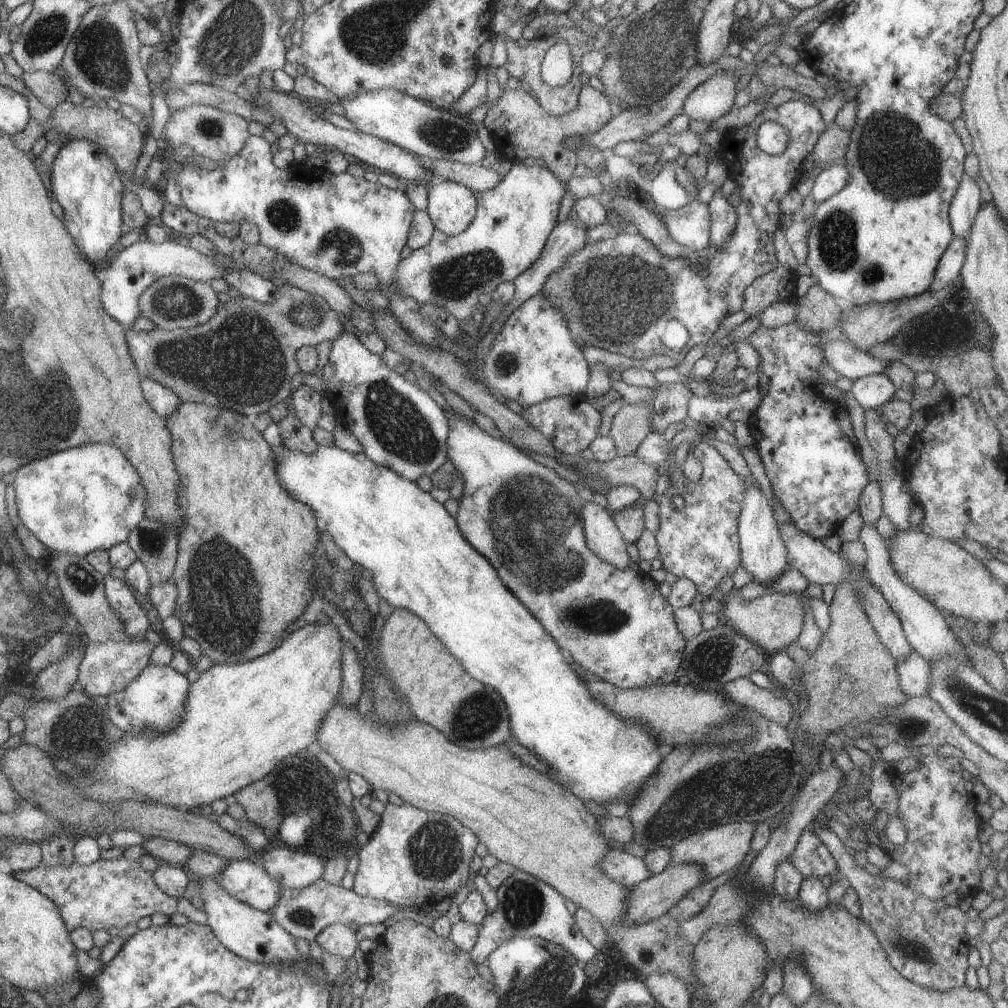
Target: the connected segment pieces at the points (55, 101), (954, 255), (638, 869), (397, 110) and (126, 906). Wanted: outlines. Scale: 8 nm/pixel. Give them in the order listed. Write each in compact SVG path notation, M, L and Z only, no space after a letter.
M24 72L21 79L26 88L48 109L54 109L68 98L66 82L55 73Z
M960 236L950 242L944 255L940 258L935 277L935 289L945 290L954 278L961 274L967 252L967 240Z
M611 850L602 856L598 862L600 870L614 882L620 882L623 886L634 887L650 878L650 870L644 864L642 858L637 858L620 850Z
M394 88L358 92L352 94L350 100L344 98L340 104L344 109L344 117L359 132L396 144L413 155L458 162L466 166L480 165L486 156L486 148L478 138L477 126L467 116L435 108L430 102L408 96Z
M125 856L115 858L114 860L100 859L89 866L82 866L74 862L67 866L50 867L42 863L38 868L25 872L16 870L13 876L35 890L42 892L44 896L48 896L51 903L58 906L60 916L67 922L66 928L71 932L76 930L76 928L88 928L91 932L98 930L108 931L111 927L122 929L127 925L137 924L141 918L146 916L151 917L153 914L164 914L170 917L178 911L179 900L162 892L158 888L158 884L154 882L152 872L142 868L138 859L129 859Z

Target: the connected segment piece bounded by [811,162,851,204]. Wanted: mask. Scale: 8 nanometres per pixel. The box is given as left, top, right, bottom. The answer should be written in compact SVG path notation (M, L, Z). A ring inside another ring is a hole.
M840 162L822 170L820 175L815 178L811 193L816 204L826 201L828 198L835 196L840 190L843 190L850 176L851 172L845 162Z

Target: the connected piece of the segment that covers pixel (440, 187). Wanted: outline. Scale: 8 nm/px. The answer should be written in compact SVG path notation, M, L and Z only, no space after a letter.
M438 179L430 183L428 208L435 229L447 236L457 236L474 221L477 214L476 194L459 183Z

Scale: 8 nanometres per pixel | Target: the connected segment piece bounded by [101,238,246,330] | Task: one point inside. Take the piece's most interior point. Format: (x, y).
(137, 266)

